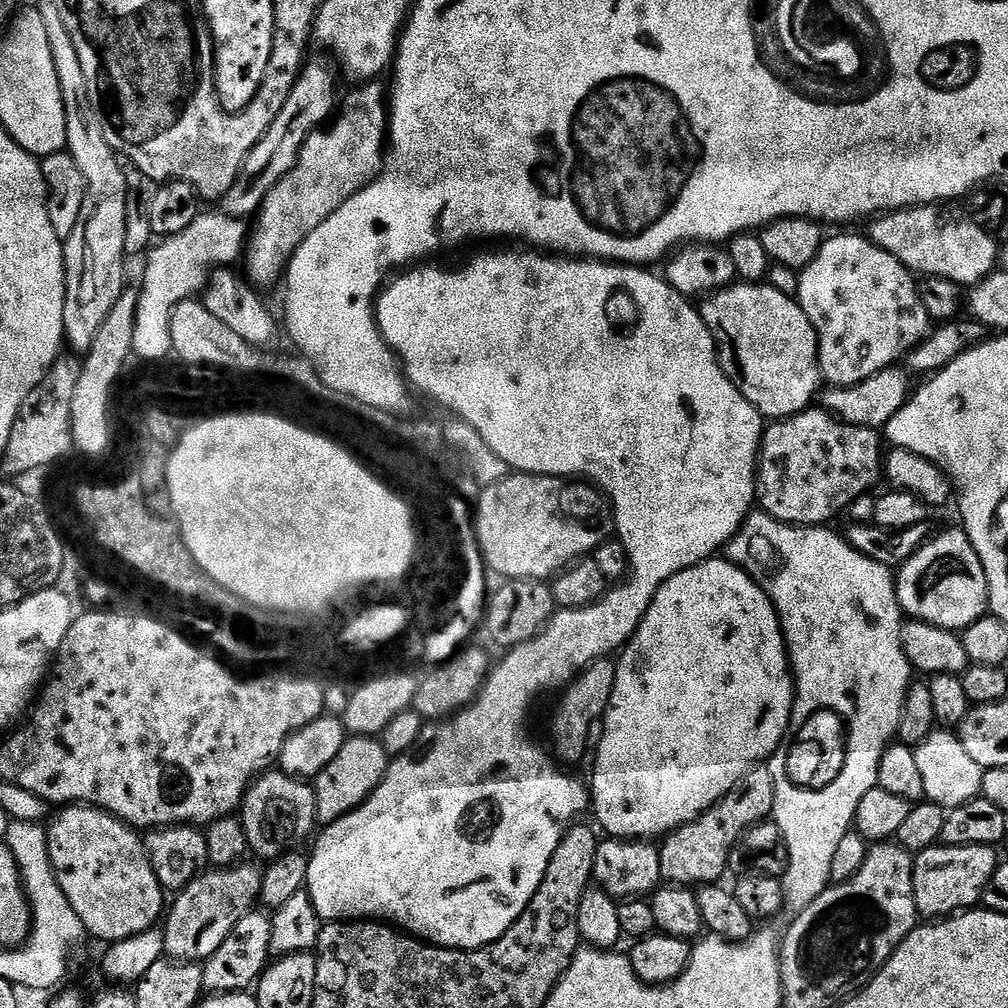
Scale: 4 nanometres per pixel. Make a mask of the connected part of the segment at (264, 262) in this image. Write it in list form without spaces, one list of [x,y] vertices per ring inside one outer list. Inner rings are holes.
[[[364,82],[353,88],[356,89],[345,100],[343,97],[331,123],[306,138],[290,174],[265,191],[264,203],[254,216],[256,228],[254,224],[246,240],[247,279],[253,285],[272,284],[279,276],[281,279],[300,243],[310,238],[334,210],[380,175],[386,151],[390,96],[380,82]]]

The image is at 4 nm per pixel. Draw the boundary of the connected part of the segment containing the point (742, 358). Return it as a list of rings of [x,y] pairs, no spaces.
[[[737,282],[703,297],[698,311],[714,338],[716,356],[722,370],[728,375],[730,382],[734,382],[737,390],[760,411],[761,416],[775,422],[785,420],[788,416],[797,416],[813,407],[815,400],[812,399],[816,395],[817,399],[822,392],[818,334],[795,296],[782,294],[768,282]]]

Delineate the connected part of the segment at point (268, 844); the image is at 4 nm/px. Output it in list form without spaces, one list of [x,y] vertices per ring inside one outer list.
[[[269,770],[256,777],[244,794],[244,802],[238,809],[238,819],[244,824],[248,851],[254,857],[261,856],[264,862],[277,860],[284,852],[295,849],[300,843],[313,835],[312,827],[317,827],[316,819],[316,790],[309,781],[295,776],[288,776],[279,770]]]

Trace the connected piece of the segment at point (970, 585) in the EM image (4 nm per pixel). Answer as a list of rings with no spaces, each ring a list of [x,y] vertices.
[[[963,527],[935,533],[900,565],[895,577],[900,611],[905,617],[960,634],[989,615],[986,570]]]

